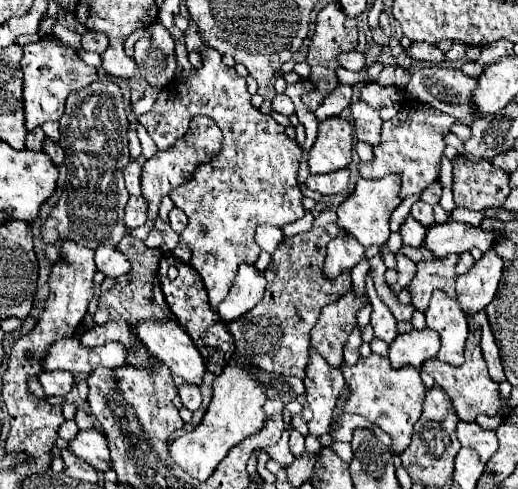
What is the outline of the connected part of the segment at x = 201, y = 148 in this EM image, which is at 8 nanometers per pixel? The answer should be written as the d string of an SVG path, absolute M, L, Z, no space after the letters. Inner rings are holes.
M195 116L191 122L189 131L184 139L180 139L176 145L172 145L166 151L158 151L154 157L150 157L144 165L142 165L142 197L148 203L148 221L144 227L132 229L130 235L138 237L138 239L146 239L148 233L154 227L154 221L158 217L158 207L164 195L168 195L174 187L182 185L184 181L188 181L192 177L192 173L196 171L196 167L210 163L212 157L216 157L222 149L222 132L220 127L210 118L205 116Z

